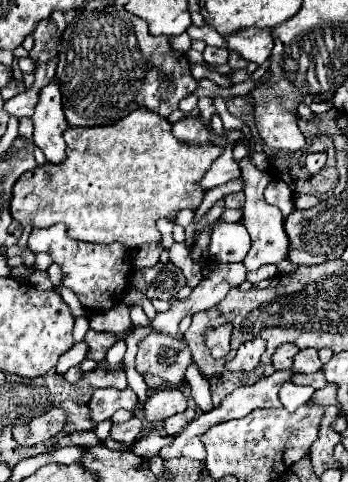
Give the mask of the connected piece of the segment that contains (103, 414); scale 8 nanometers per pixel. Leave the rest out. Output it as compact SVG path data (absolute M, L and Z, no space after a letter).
M96 389L90 401L90 411L92 411L92 421L100 423L110 419L118 409L128 409L132 411L138 403L138 397L132 389Z

